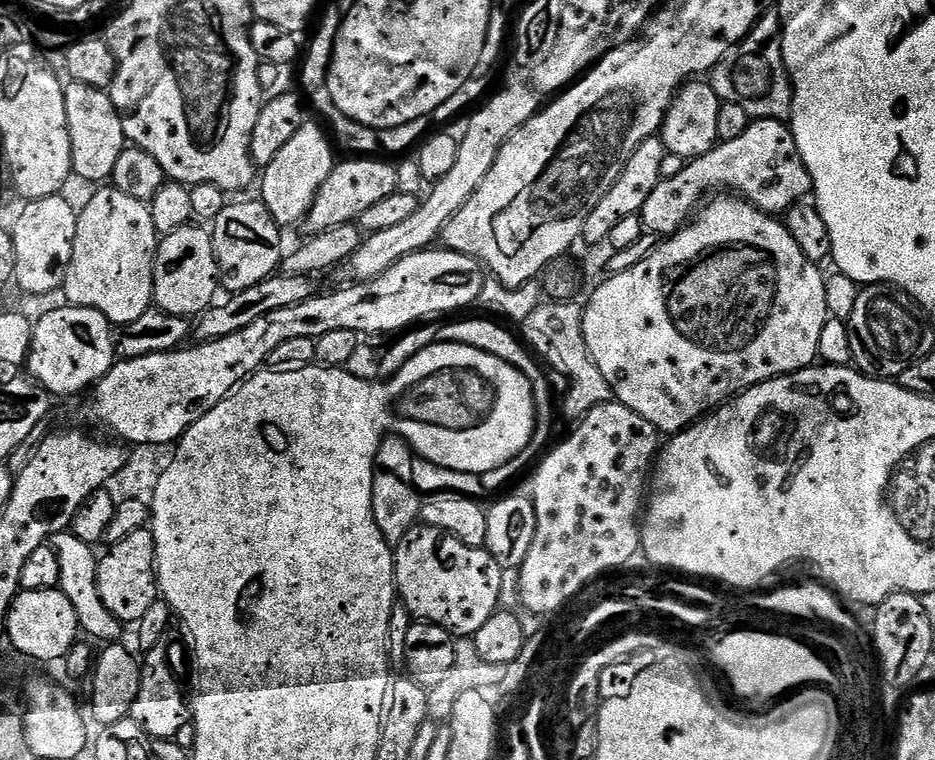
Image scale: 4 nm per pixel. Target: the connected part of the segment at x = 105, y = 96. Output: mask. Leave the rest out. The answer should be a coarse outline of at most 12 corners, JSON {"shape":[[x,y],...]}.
{"shape":[[64,84],[72,176],[111,181],[126,147],[105,89]]}

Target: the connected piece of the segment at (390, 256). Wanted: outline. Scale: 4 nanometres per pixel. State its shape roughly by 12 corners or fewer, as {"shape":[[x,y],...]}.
{"shape":[[531,86],[467,117],[458,158],[414,215],[365,235],[346,265],[378,278],[431,249],[490,174],[504,143],[542,107]]}

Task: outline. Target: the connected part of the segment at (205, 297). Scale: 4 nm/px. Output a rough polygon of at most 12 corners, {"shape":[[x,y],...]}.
{"shape":[[207,227],[157,243],[152,299],[161,312],[199,317],[220,271]]}

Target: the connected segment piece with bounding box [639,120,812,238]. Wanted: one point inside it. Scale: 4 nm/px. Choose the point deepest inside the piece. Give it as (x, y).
(765, 167)

